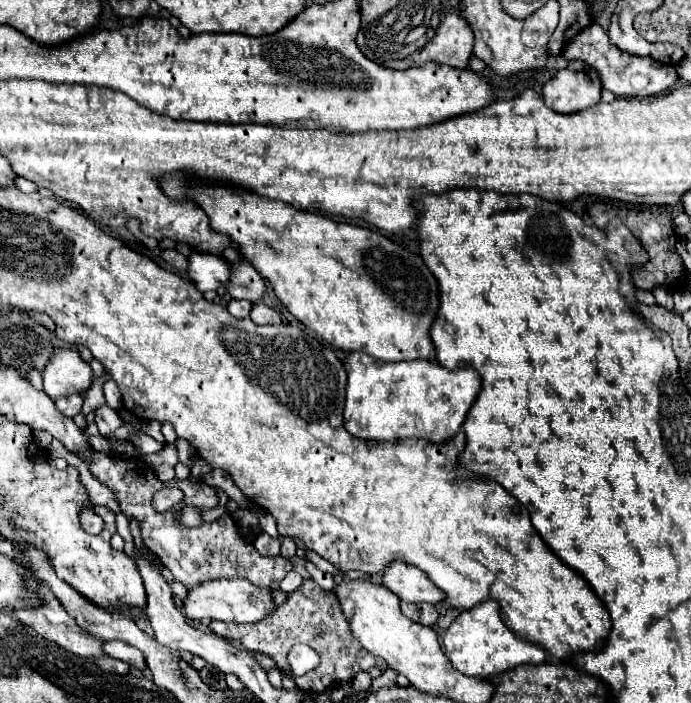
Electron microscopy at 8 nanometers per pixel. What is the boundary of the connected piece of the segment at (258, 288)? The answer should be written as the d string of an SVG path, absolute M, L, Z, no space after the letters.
M240 261L232 265L232 277L228 279L226 289L232 299L248 299L256 303L264 293L264 281L250 263Z

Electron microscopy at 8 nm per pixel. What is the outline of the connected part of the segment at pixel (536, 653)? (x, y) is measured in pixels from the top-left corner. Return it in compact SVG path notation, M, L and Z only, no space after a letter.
M482 601L478 607L462 611L460 617L448 627L444 635L444 649L452 665L470 677L490 679L500 673L512 671L520 665L542 665L546 661L544 649L516 637L500 619L500 607L496 601Z

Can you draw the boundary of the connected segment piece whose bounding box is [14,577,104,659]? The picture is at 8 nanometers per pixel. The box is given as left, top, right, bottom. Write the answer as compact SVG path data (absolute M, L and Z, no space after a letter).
M28 577L28 589L32 589L32 591L44 601L44 605L42 605L40 609L32 609L32 611L16 611L14 615L18 617L20 623L32 627L36 633L40 633L40 637L44 637L44 639L48 639L48 641L54 641L56 645L60 645L62 649L66 649L66 651L70 651L70 653L74 653L74 655L80 655L80 657L86 657L86 659L104 655L104 651L102 651L104 641L100 641L98 637L92 637L92 635L88 635L86 631L82 631L82 629L76 625L76 621L64 611L64 607L62 607L60 601L54 597L54 593L50 591L48 585L44 585L42 581L38 581L38 579L34 579L34 577Z

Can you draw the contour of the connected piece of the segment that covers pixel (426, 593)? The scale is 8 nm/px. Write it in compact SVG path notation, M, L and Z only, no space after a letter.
M400 561L392 563L382 573L382 585L408 603L438 605L444 601L444 593L440 593L440 589L436 589L436 585L420 569Z

